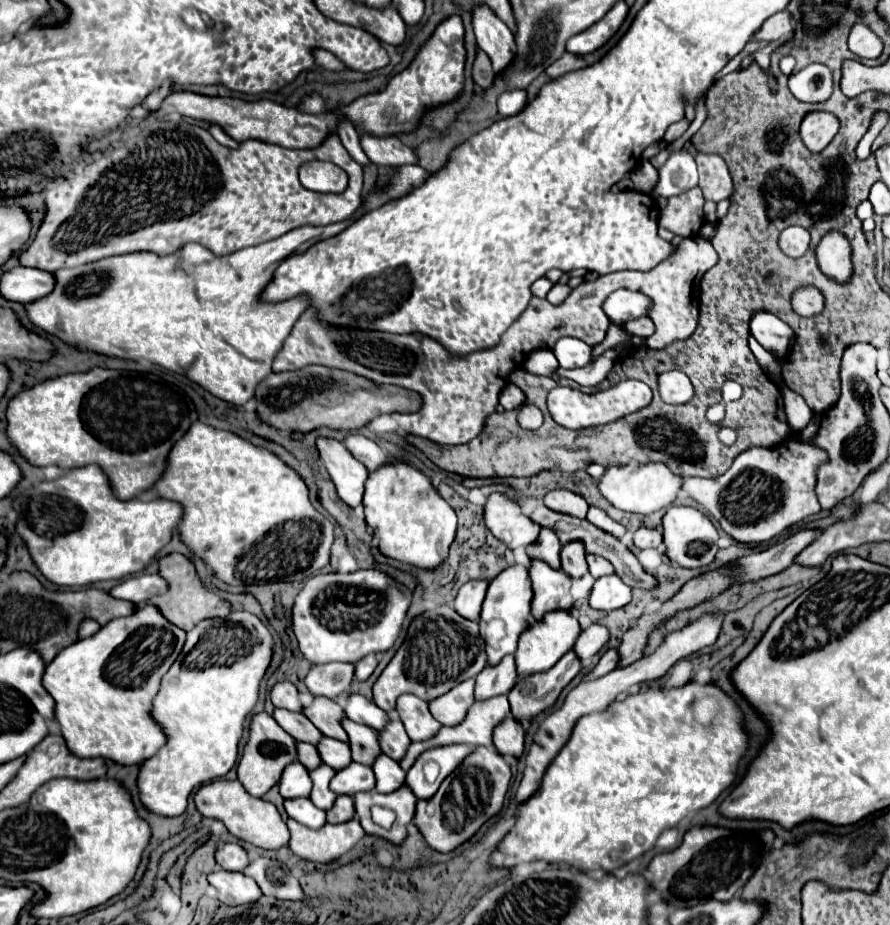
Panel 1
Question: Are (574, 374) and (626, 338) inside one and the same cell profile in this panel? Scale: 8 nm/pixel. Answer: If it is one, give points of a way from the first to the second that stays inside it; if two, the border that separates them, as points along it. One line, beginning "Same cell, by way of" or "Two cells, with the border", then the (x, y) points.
Two cells, with the border (591, 361), (596, 361), (596, 359), (598, 359), (598, 357), (600, 357), (600, 355), (604, 353), (604, 351), (607, 351), (608, 349), (614, 349)

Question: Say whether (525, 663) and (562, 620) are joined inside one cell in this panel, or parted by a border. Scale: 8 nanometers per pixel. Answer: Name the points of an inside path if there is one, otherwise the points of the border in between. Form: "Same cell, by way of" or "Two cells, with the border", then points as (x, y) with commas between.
Same cell, by way of (545, 641)

